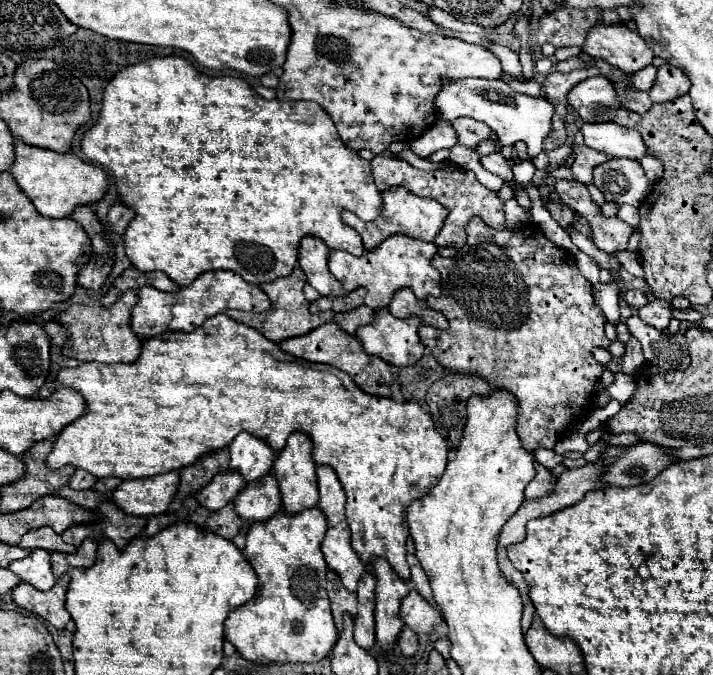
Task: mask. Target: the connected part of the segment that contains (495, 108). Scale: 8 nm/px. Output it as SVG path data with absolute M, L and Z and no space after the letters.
M464 78L464 80L444 80L436 96L436 110L442 120L456 120L462 116L484 122L498 134L502 146L526 142L528 156L536 156L542 150L542 142L550 132L554 106L544 100L544 96L526 96L514 92L504 80L484 80L484 78Z

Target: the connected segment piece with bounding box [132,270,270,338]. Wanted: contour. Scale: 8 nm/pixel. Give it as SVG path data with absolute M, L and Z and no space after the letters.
M216 270L204 272L190 286L180 288L178 292L160 292L156 288L140 288L138 304L132 310L132 330L140 338L154 338L164 332L192 332L204 320L226 312L226 310L246 310L246 312L266 312L270 308L270 300L260 286L244 282L236 272Z

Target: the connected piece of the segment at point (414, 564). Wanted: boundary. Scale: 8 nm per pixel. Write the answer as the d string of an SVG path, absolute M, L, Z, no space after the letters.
M408 554L406 556L406 560L408 560L408 564L410 564L410 572L412 572L412 576L410 576L410 580L412 580L412 586L434 606L434 608L438 608L436 606L436 602L434 602L434 598L432 598L432 590L430 590L430 582L428 582L428 576L426 576L426 572L420 568L420 562L416 560L416 556L414 554Z

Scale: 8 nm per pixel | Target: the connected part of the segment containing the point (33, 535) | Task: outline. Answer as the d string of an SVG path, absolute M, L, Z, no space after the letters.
M38 528L32 532L26 532L18 544L20 548L28 548L28 550L36 550L36 548L46 548L48 552L64 552L64 554L72 554L76 552L74 546L68 546L60 534L56 534L52 528Z

